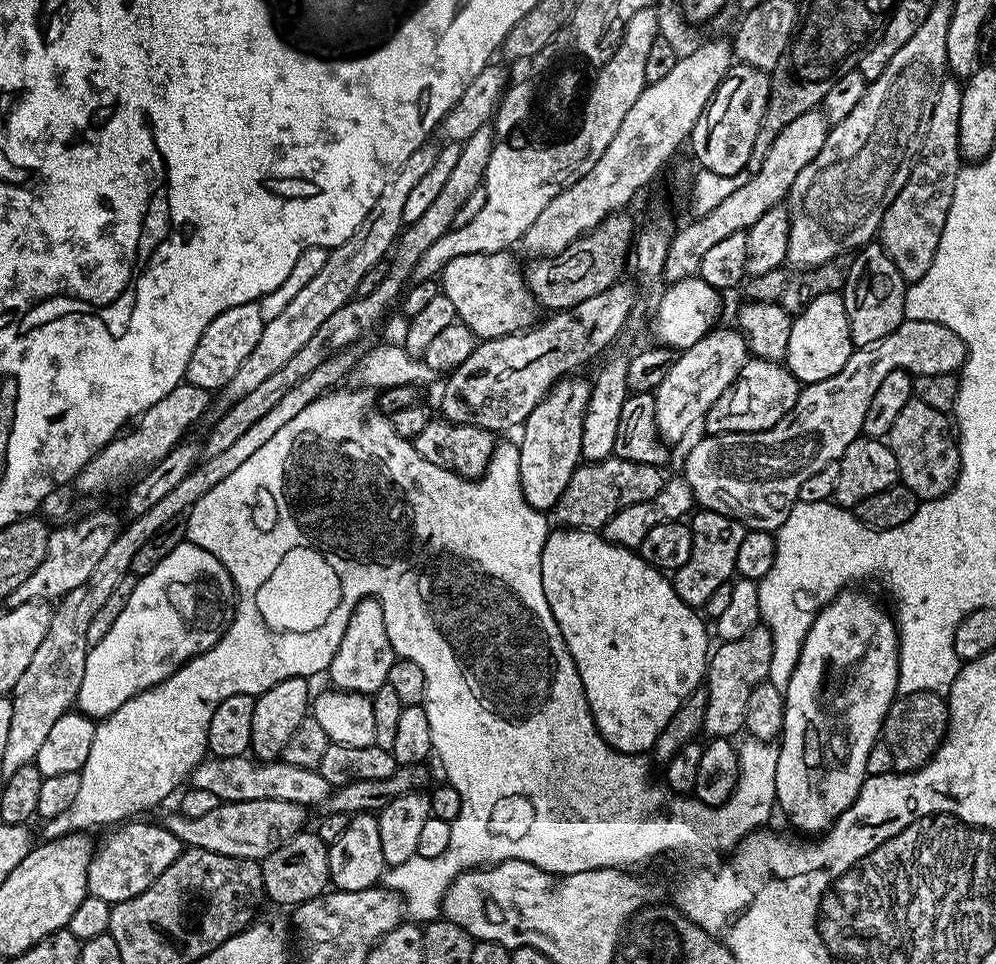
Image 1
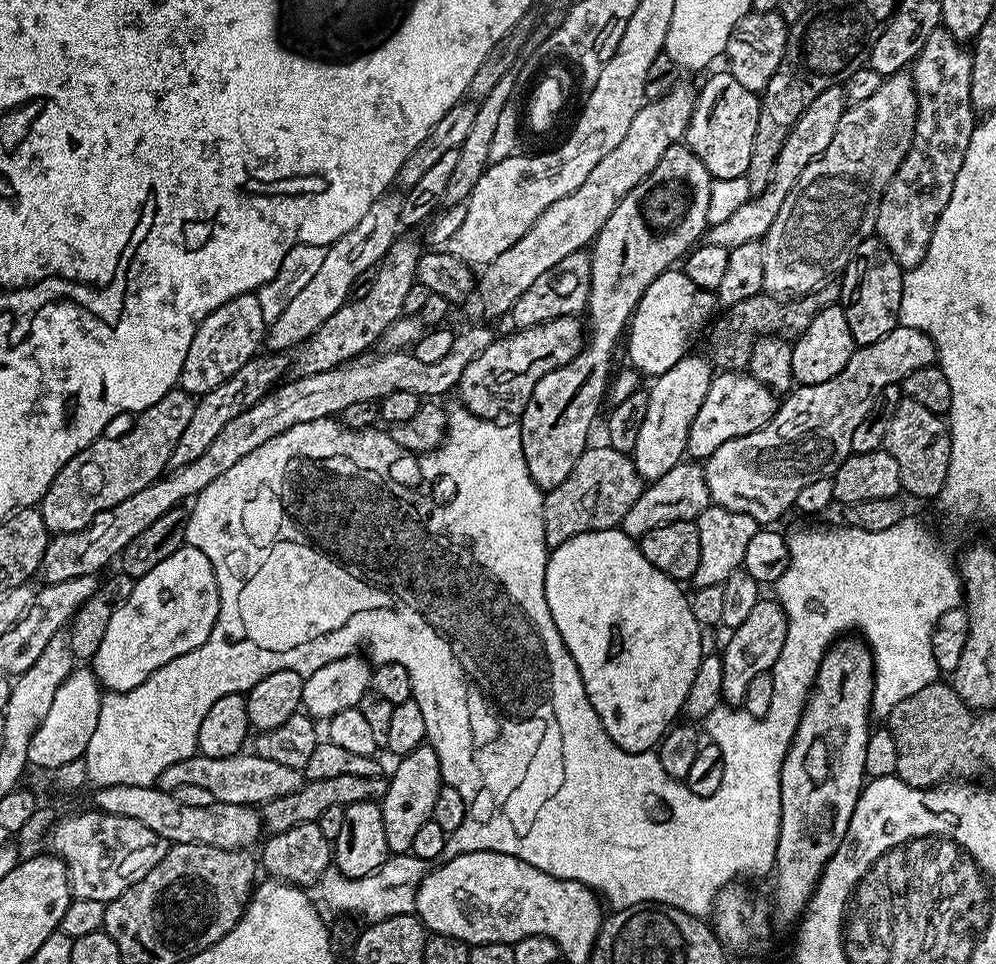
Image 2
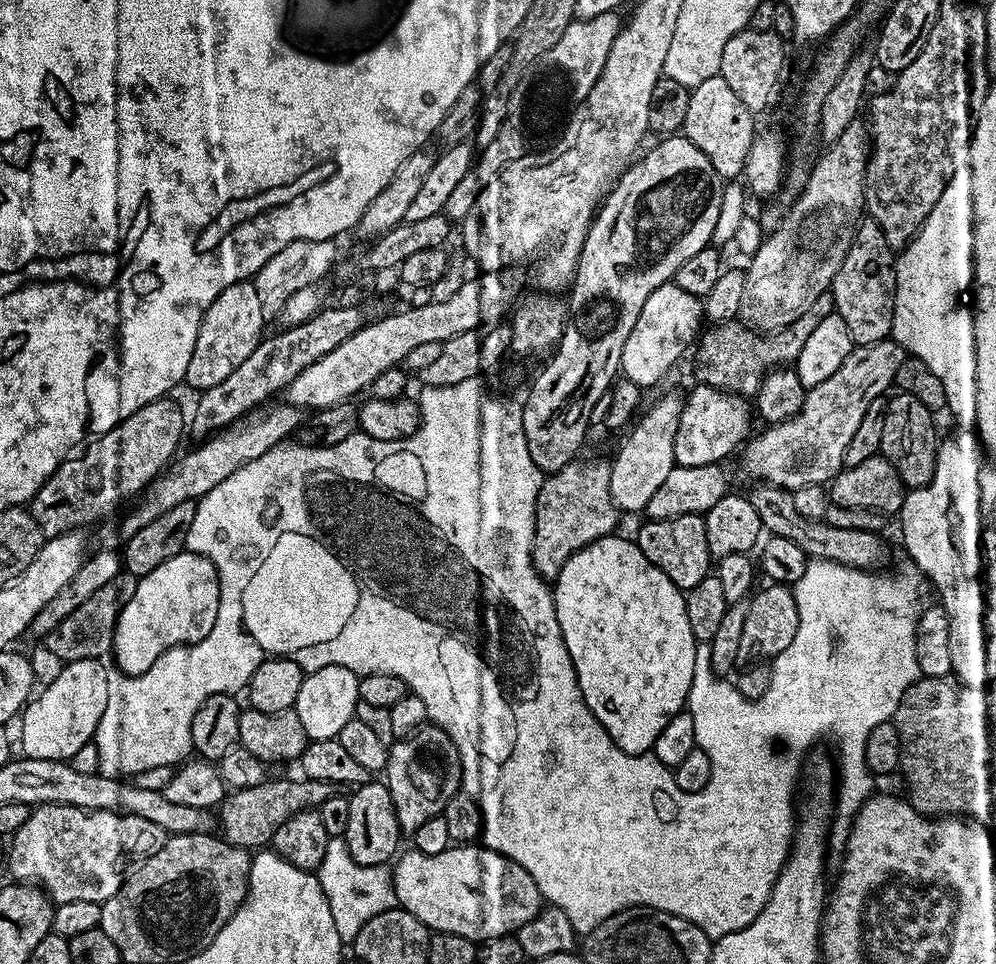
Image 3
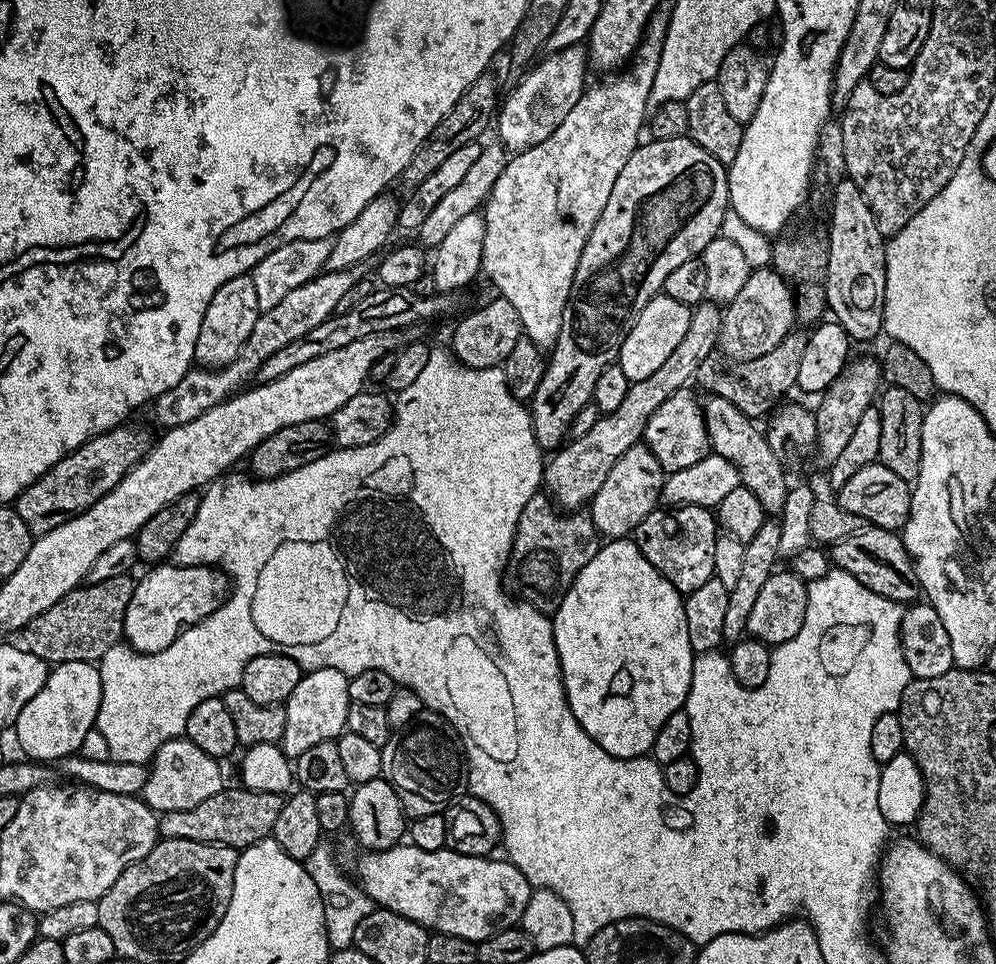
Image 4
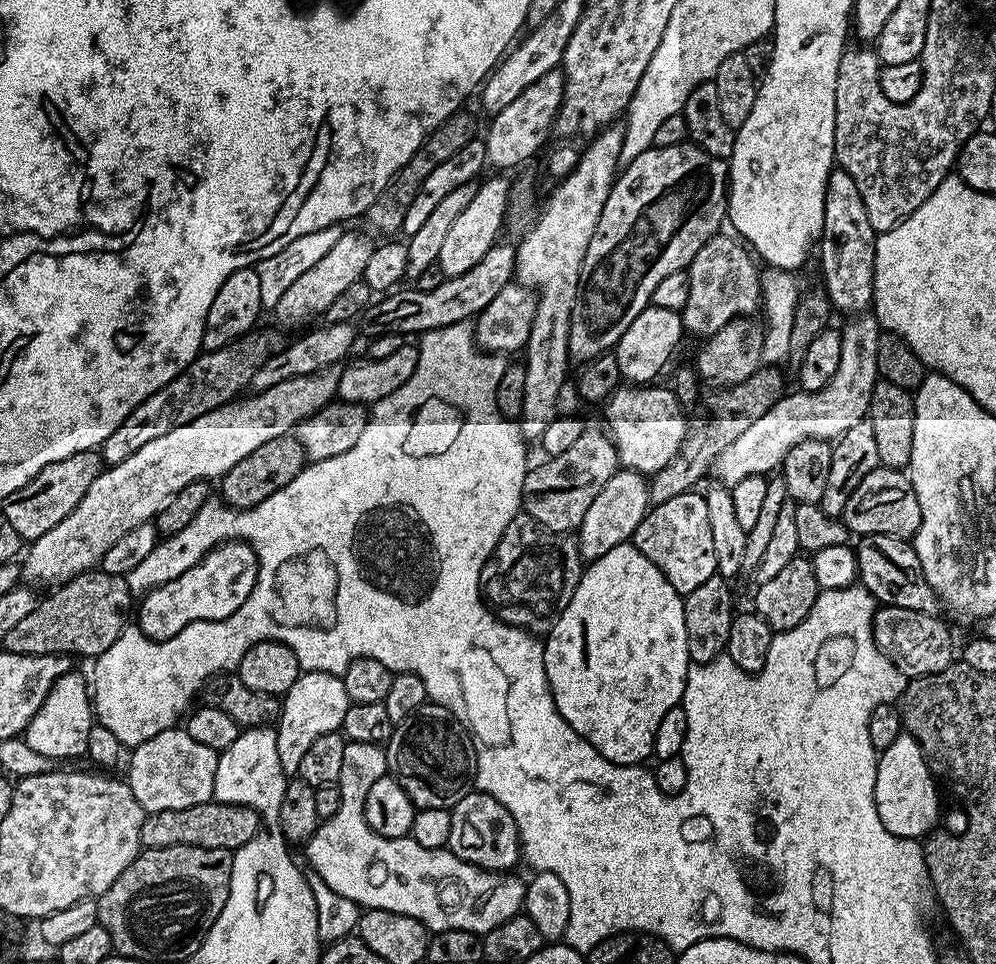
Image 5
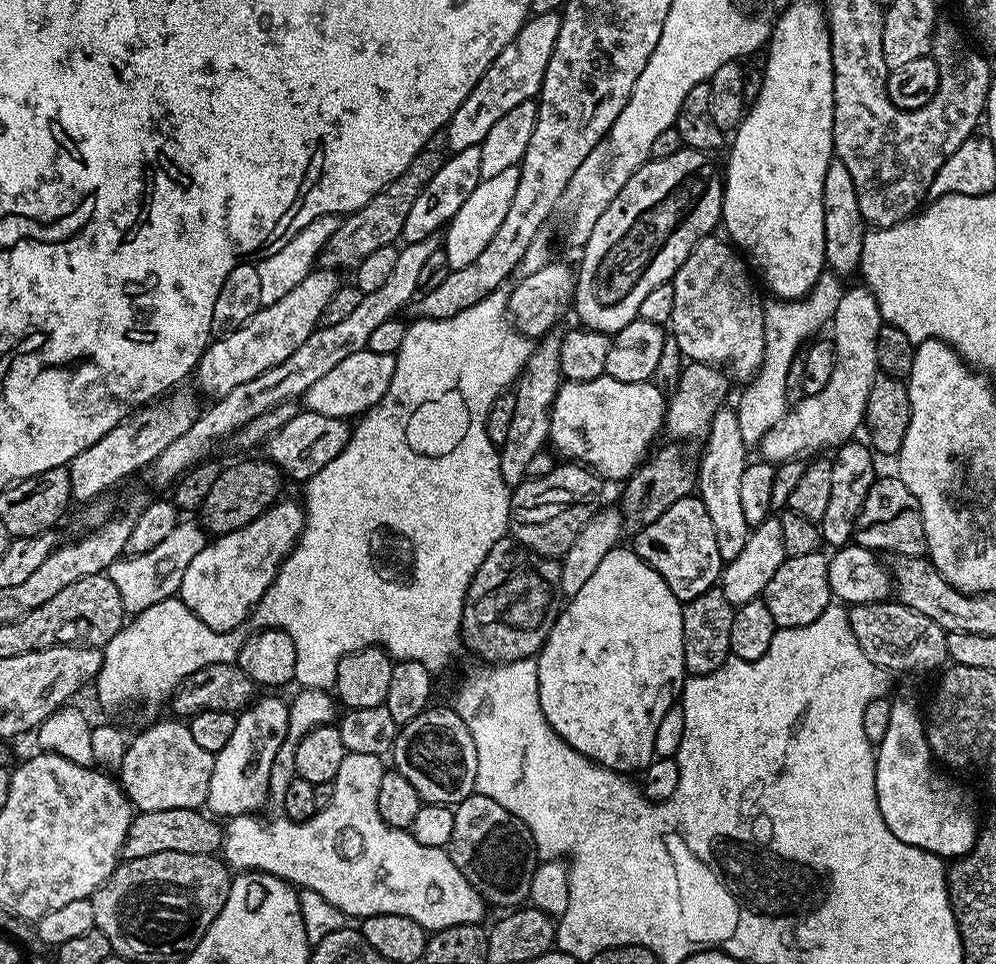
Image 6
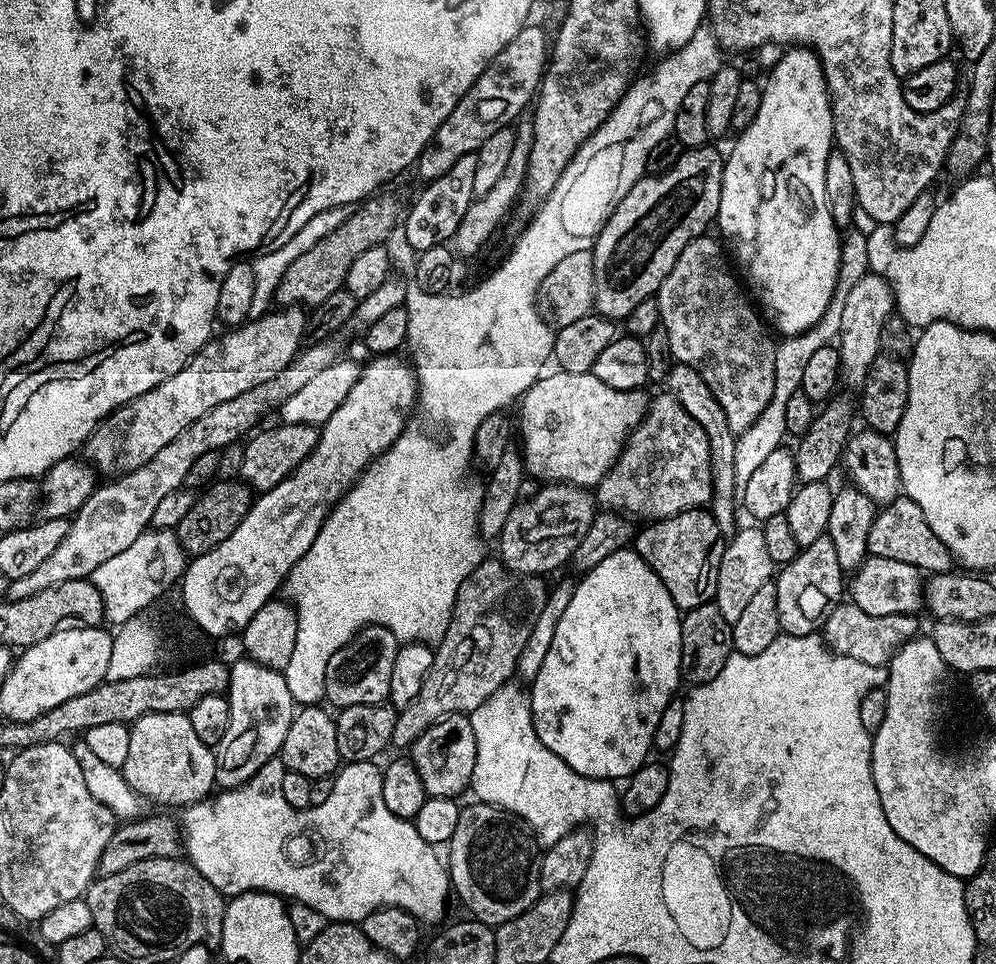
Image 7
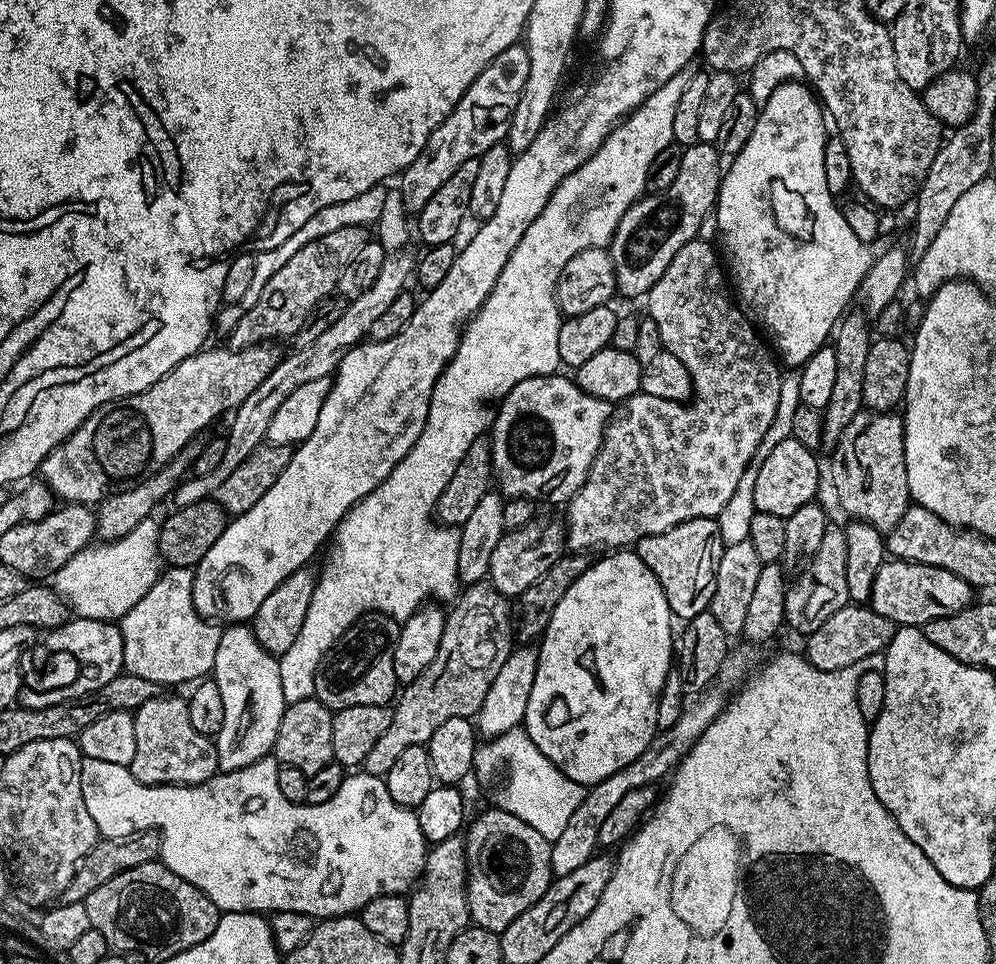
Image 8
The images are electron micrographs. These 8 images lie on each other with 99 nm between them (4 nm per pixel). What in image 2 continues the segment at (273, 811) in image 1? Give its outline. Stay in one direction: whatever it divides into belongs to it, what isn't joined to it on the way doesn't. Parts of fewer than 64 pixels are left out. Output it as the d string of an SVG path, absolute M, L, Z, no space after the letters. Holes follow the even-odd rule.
M106 786L93 791L95 811L111 816L134 818L154 834L162 834L169 845L205 844L226 850L251 849L262 840L262 816L251 804L211 804L210 806L185 806L176 795L163 792L155 786Z

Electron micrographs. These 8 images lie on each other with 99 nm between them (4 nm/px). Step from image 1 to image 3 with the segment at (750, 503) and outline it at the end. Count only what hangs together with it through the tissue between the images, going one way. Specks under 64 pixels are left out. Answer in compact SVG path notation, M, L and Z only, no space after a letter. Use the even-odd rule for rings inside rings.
M891 338L853 347L846 362L842 362L842 366L838 366L838 370L834 370L834 374L830 374L826 382L818 382L818 386L807 389L800 412L794 414L791 419L769 423L761 436L753 435L743 445L745 474L753 476L753 481L789 490L815 484L827 485L838 475L841 468L845 467L846 446L850 446L854 434L858 431L862 414L870 410L870 402L874 402L874 398L884 396L887 388L893 387L898 366L902 366L905 358L904 349Z

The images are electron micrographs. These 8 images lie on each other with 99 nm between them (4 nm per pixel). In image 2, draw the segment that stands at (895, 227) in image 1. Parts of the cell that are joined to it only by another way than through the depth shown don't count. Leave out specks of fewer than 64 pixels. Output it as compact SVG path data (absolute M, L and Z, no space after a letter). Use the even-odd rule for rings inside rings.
M942 26L930 34L910 73L917 94L917 122L913 144L881 194L875 235L890 250L901 269L918 266L930 250L934 226L954 194L954 178L962 170L962 158L970 146L972 132L978 123L978 113L970 102L972 54L957 42Z

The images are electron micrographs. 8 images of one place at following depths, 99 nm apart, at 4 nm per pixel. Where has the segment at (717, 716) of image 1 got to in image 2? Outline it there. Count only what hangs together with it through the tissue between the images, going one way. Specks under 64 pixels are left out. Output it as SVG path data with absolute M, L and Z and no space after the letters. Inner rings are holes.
M762 598L750 610L746 622L742 626L731 629L728 645L722 649L722 694L723 703L728 706L743 705L746 690L754 674L771 672L774 662L778 662L778 654L782 654L782 646L786 642L786 626L788 619L782 610L779 600Z

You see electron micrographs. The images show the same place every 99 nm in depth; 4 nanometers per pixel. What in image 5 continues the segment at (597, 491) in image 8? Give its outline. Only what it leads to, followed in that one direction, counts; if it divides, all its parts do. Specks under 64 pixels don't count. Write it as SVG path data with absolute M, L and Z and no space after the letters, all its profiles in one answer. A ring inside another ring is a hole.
M719 234L711 236L706 246L702 246L698 254L694 254L692 263L686 269L690 278L690 298L686 298L686 306L682 313L685 329L689 333L692 331L694 335L700 336L699 338L707 338L722 330L722 326L726 326L731 320L751 317L752 311L755 308L757 311L761 307L761 269L755 263L757 264L757 261L753 253L739 239L731 240Z

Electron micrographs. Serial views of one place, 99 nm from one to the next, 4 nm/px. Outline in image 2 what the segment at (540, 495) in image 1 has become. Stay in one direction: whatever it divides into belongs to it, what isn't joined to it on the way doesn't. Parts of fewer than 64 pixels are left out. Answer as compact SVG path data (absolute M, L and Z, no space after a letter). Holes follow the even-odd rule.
M679 142L670 146L661 161L654 166L654 170L620 199L610 218L606 218L606 226L602 226L591 245L592 269L586 309L585 346L569 364L554 369L540 379L538 386L534 386L534 394L530 394L530 402L526 402L523 412L518 417L526 470L530 470L530 478L534 478L534 482L545 493L552 492L554 486L562 486L562 482L566 482L570 470L574 470L578 458L584 449L589 447L588 435L592 432L592 423L595 422L596 415L605 403L605 392L614 372L612 355L616 352L616 343L619 340L621 343L643 292L664 271L683 261L708 232L710 225L707 211L710 210L712 181L712 175L708 173L706 166L702 166L698 154L688 149L687 143Z

